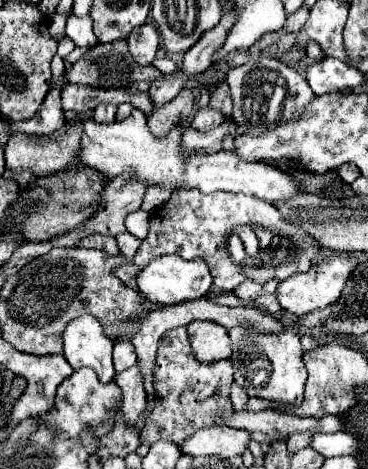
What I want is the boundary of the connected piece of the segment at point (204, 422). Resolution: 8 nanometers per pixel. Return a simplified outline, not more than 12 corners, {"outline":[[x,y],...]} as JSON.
{"outline":[[187,329],[161,337],[143,443],[181,443],[233,413],[229,359],[199,363]]}

